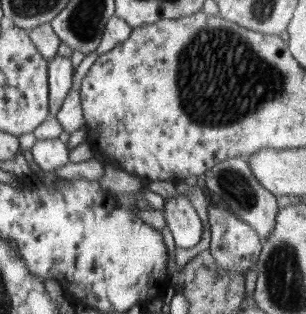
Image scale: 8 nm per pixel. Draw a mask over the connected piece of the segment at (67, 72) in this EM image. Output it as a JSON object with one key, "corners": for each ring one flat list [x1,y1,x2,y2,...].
{"corners":[[54,55,48,60,49,116,55,117,72,87,74,68,70,57]]}

